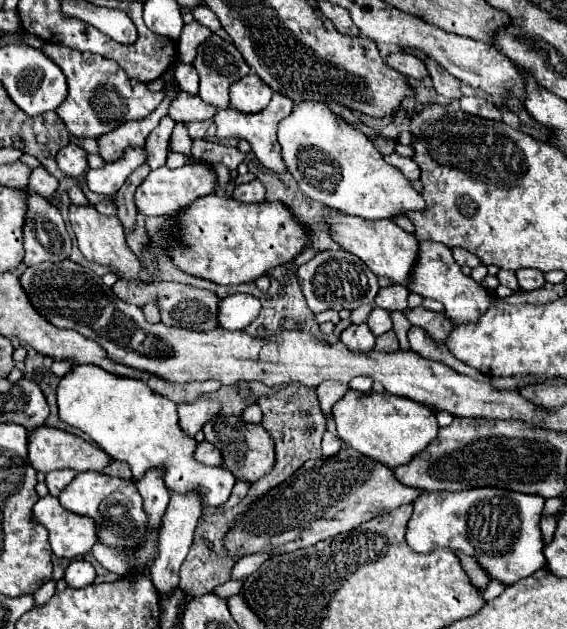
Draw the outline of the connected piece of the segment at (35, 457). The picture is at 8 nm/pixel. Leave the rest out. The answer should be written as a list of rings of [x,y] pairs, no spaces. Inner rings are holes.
[[[40,426],[28,436],[28,458],[30,458],[30,464],[38,472],[52,472],[52,470],[62,470],[62,468],[70,468],[76,472],[86,472],[86,470],[102,472],[106,466],[110,466],[114,462],[114,458],[108,456],[106,452],[102,452],[98,446],[94,446],[70,432],[64,432],[58,428],[48,428],[48,426]]]

